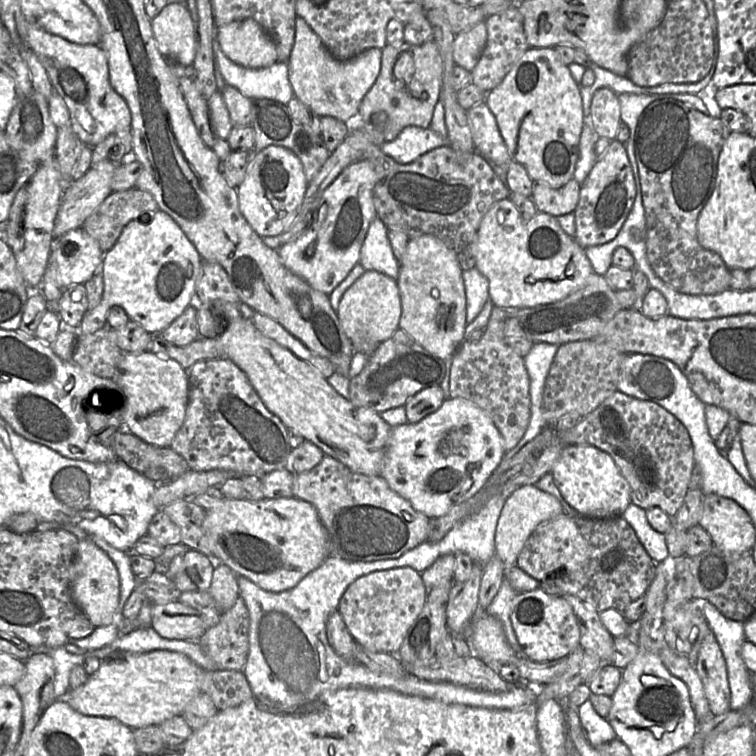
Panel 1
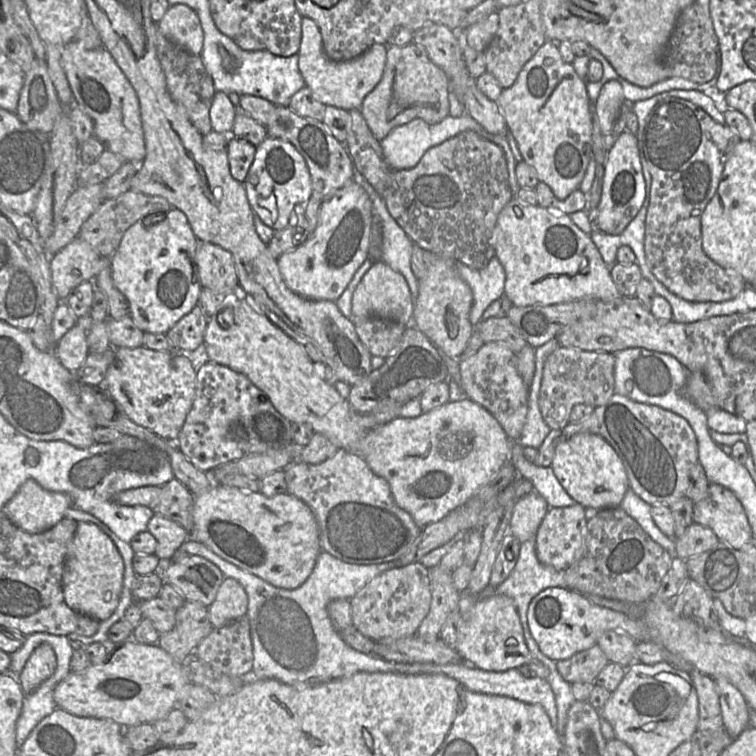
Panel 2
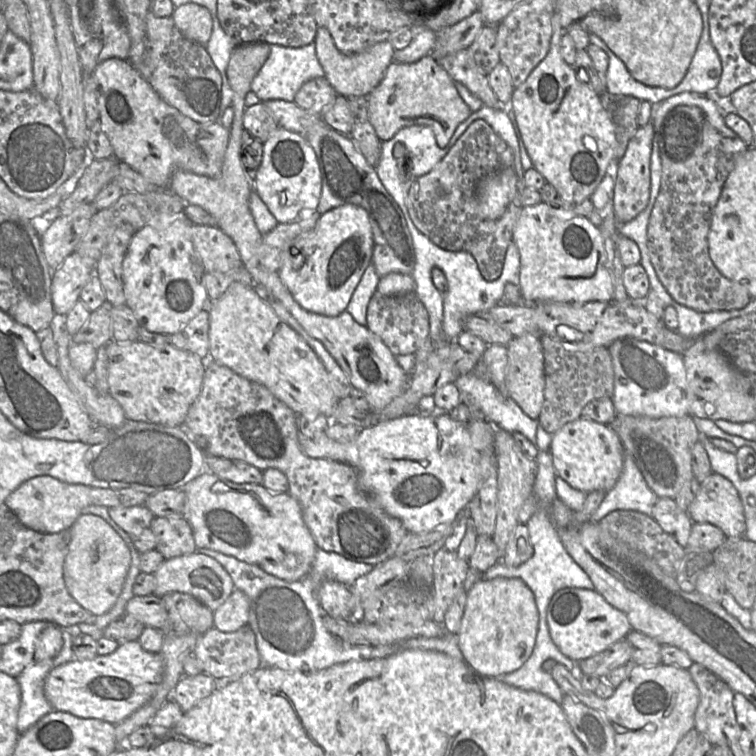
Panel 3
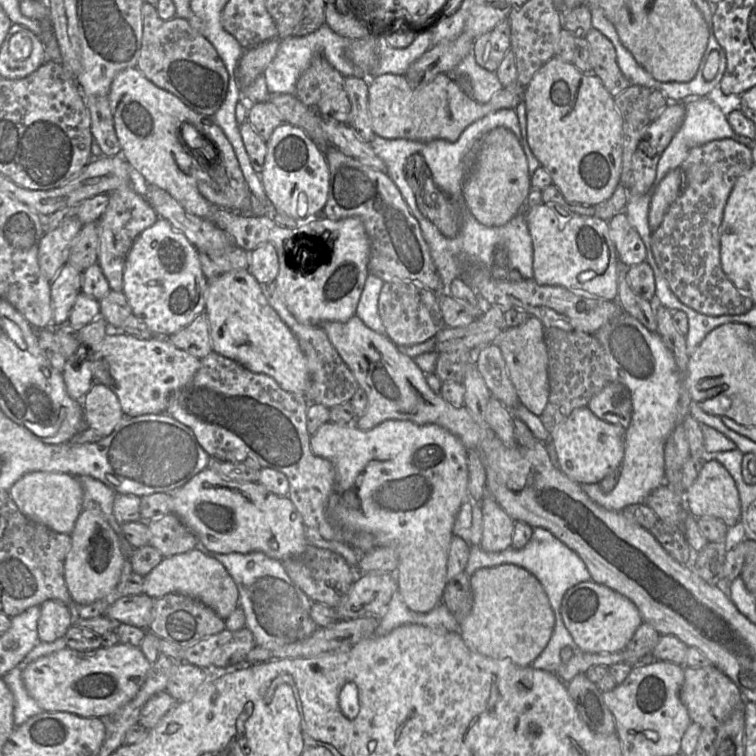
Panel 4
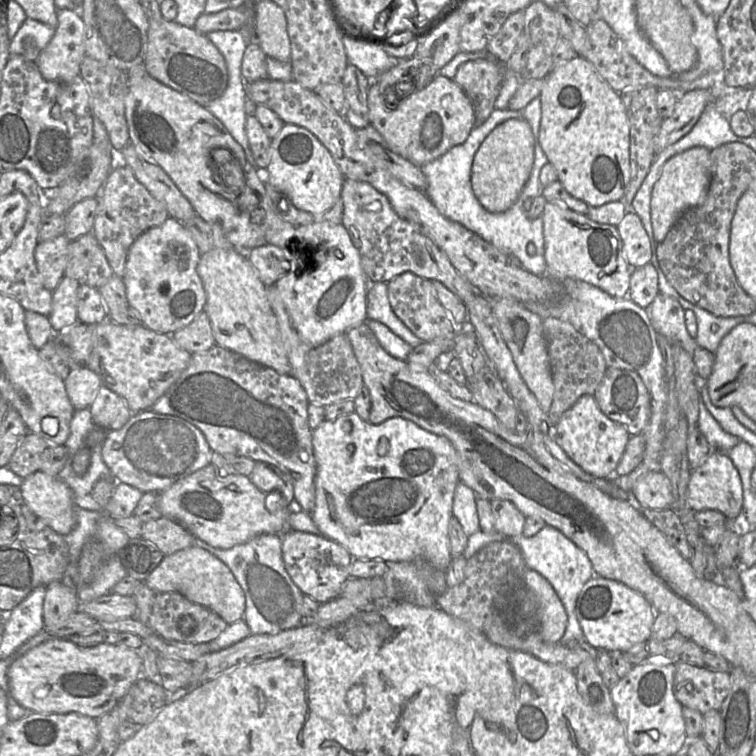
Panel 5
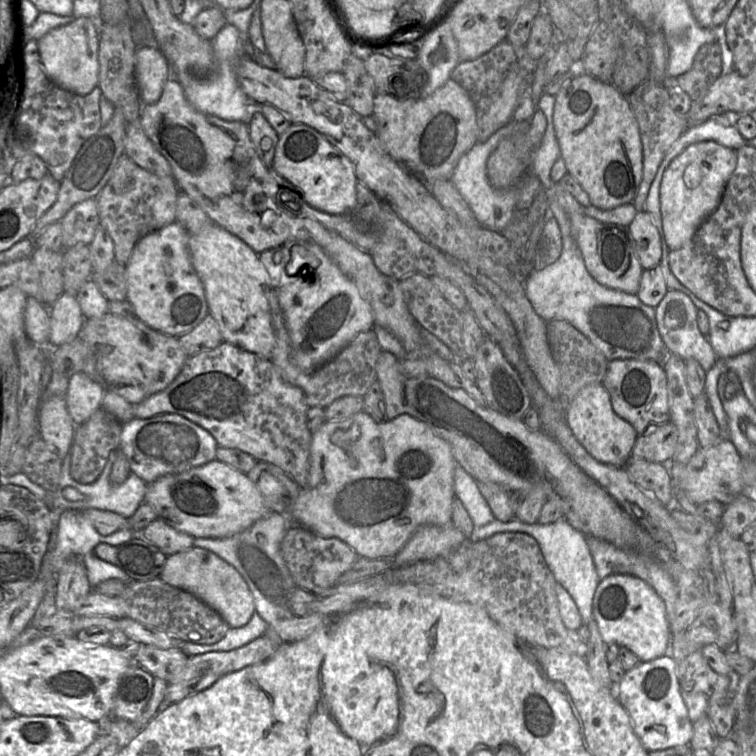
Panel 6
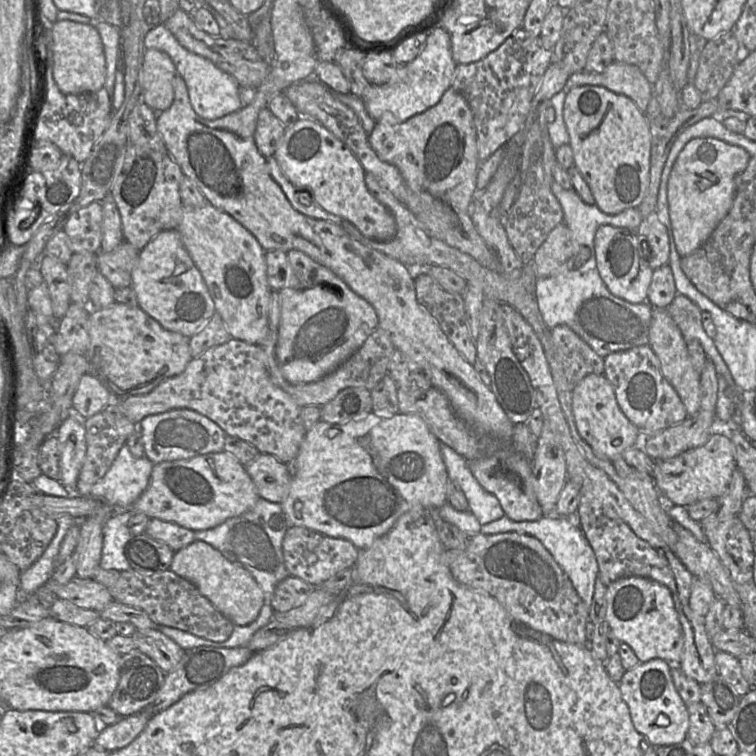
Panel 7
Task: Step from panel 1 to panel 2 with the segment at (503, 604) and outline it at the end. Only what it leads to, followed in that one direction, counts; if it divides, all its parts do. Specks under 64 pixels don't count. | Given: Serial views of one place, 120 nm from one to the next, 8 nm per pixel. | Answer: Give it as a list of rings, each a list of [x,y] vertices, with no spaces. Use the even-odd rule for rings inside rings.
[[[535,537],[530,538],[526,542],[521,545],[520,555],[518,561],[515,565],[510,576],[502,582],[500,585],[496,587],[487,586],[484,590],[477,594],[470,594],[466,590],[462,591],[459,599],[459,610],[464,613],[466,610],[470,610],[473,604],[477,601],[481,601],[485,598],[497,596],[497,595],[505,595],[510,597],[517,606],[517,610],[520,616],[520,621],[524,631],[525,642],[527,648],[531,654],[531,656],[535,659],[538,659],[544,663],[544,658],[547,658],[539,649],[536,641],[531,635],[529,626],[528,626],[528,618],[527,612],[528,607],[535,596],[548,588],[560,587],[566,588],[566,582],[563,577],[562,571],[558,571],[551,566],[547,566],[542,564],[536,555],[536,541]]]

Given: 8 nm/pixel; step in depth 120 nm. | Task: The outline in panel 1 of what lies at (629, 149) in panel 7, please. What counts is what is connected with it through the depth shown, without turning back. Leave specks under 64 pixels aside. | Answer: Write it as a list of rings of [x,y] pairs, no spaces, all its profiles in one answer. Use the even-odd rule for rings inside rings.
[[[530,48],[527,50],[503,81],[486,94],[484,102],[495,116],[509,156],[525,168],[534,183],[559,189],[573,178],[584,125],[582,98],[580,85],[575,82],[568,65],[562,62],[555,48]]]

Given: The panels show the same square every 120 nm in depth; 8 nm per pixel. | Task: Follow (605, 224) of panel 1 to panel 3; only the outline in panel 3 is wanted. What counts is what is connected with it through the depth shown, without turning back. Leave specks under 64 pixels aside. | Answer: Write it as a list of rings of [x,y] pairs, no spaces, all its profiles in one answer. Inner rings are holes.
[[[649,122],[639,127],[628,143],[626,152],[618,164],[613,194],[613,210],[616,222],[624,224],[633,220],[647,206],[650,197],[650,158],[653,147],[654,130]]]

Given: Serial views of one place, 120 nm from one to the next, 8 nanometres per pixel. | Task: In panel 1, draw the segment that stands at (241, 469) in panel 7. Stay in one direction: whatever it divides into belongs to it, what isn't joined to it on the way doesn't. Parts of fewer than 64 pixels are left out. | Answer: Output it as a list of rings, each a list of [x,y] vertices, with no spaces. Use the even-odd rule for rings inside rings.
[[[223,497],[218,504],[206,510],[204,530],[213,555],[230,567],[237,576],[243,575],[270,592],[294,588],[305,576],[315,570],[329,556],[329,537],[316,508],[297,497],[249,501]]]

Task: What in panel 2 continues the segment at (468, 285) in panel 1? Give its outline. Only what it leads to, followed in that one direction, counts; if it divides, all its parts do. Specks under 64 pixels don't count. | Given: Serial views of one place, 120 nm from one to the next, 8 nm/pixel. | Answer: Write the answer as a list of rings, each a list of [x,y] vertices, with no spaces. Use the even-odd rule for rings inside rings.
[[[496,257],[480,270],[472,269],[459,262],[454,262],[454,267],[472,291],[469,320],[472,326],[475,326],[481,320],[485,309],[504,295],[506,277],[504,268]]]

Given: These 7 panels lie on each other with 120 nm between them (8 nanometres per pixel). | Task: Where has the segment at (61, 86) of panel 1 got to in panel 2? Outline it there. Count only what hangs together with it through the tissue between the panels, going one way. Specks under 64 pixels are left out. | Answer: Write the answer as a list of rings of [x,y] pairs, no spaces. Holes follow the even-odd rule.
[[[73,40],[63,47],[61,64],[74,105],[93,120],[93,135],[124,162],[139,165],[146,155],[139,99],[113,56],[104,47],[88,49]]]

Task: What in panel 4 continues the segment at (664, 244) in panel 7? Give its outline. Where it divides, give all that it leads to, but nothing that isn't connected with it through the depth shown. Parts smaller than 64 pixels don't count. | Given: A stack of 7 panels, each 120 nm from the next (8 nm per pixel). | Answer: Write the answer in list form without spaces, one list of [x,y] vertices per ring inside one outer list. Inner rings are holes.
[[[615,214],[609,221],[609,234],[616,247],[619,260],[628,267],[636,266],[646,259],[645,245],[629,223],[625,214]]]

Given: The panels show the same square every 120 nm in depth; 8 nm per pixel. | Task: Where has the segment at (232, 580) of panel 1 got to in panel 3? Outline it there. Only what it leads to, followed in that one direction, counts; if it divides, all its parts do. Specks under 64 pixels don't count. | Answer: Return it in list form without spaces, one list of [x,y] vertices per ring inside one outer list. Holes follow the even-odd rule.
[[[234,589],[228,599],[214,611],[214,628],[223,632],[234,632],[247,625],[250,602],[247,595]]]

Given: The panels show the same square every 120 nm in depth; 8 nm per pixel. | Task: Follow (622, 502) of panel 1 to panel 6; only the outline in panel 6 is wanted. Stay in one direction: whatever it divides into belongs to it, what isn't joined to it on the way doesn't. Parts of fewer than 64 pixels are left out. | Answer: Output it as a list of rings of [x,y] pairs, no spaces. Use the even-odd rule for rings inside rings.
[[[602,383],[589,384],[580,389],[566,409],[564,419],[576,440],[596,461],[623,467],[630,458],[638,433],[614,412],[609,393]]]

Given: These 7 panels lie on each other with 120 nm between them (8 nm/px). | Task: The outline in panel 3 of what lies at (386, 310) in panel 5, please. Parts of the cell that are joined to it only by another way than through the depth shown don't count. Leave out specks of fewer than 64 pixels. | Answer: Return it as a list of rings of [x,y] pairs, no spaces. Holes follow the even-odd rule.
[[[370,263],[363,272],[346,307],[346,311],[360,325],[366,326],[367,306],[376,292],[379,279],[380,277],[377,275],[374,266]]]

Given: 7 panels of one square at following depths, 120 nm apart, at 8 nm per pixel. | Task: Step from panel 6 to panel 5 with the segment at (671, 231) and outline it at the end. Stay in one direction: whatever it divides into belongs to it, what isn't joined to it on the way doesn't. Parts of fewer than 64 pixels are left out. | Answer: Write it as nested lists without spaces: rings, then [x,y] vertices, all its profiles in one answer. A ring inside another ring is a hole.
[[[704,147],[686,150],[664,164],[651,196],[651,222],[657,244],[665,239],[684,212],[703,202],[710,185],[711,175],[710,150]]]

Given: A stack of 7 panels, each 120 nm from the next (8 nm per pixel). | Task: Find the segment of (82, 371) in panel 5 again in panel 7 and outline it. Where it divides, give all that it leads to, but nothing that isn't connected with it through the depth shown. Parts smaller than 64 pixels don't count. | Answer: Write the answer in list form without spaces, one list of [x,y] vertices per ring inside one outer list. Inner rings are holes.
[[[89,373],[84,374],[72,398],[72,412],[82,420],[102,411],[112,401],[108,390]]]

